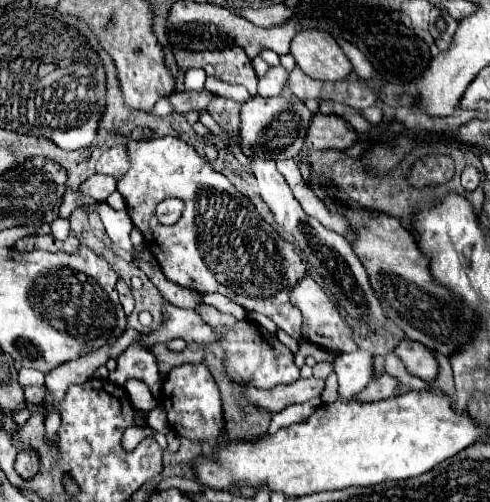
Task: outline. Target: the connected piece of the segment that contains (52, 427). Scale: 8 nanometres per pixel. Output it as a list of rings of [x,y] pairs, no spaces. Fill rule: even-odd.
[[[51,411],[51,413],[47,415],[47,419],[45,419],[45,427],[47,427],[47,435],[49,435],[49,443],[53,443],[53,441],[55,441],[59,425],[61,425],[61,417],[59,417],[59,413],[57,413],[57,411]]]

